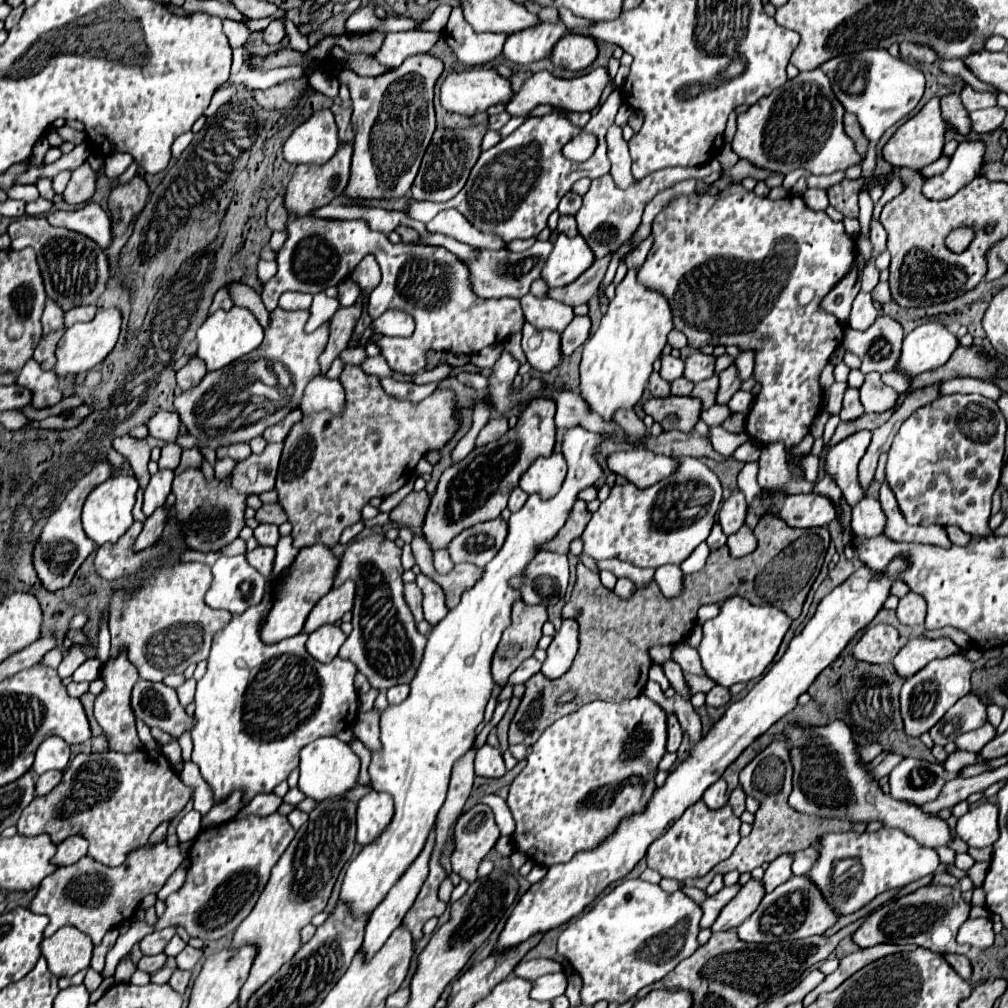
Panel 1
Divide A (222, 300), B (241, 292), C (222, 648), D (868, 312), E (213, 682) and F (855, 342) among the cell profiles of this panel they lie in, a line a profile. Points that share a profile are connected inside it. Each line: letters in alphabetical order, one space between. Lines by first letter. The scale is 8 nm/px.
A
B
C E
D
F

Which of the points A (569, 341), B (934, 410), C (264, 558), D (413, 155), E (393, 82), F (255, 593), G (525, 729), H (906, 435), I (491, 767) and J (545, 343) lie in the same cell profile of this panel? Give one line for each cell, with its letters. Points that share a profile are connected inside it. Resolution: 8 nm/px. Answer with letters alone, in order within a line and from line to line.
A
B H
C
D E
F
G
I
J

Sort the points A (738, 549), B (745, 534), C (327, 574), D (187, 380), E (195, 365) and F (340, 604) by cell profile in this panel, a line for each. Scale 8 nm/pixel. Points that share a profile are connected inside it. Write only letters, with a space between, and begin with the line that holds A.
A B
C
D E
F

